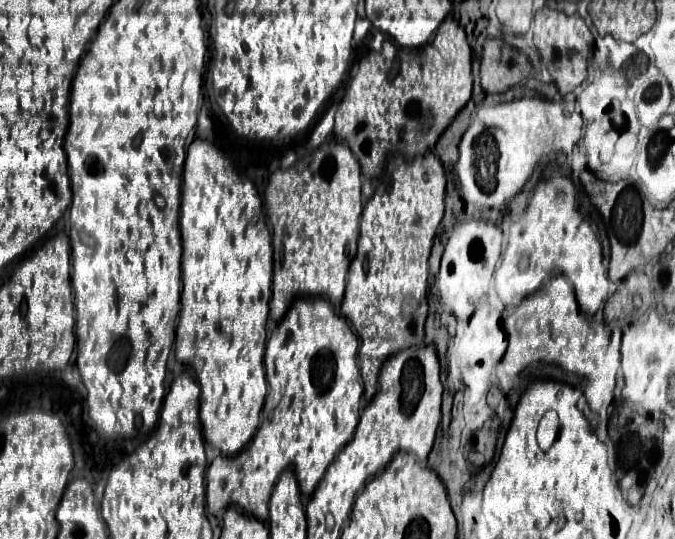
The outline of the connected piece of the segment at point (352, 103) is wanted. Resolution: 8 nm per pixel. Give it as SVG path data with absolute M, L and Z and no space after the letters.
M446 18L432 42L420 50L404 50L384 40L382 50L370 50L350 72L336 112L334 134L356 154L366 178L378 178L390 154L414 158L426 154L464 108L472 94L472 52L458 20Z

